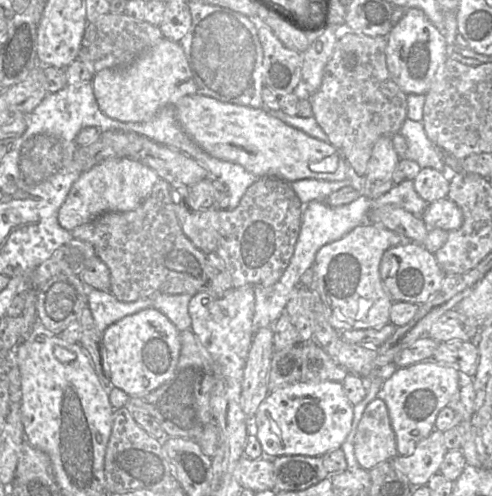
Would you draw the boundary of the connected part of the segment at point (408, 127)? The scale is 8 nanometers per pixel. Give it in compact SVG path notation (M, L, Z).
M406 118L399 133L407 142L404 158L413 160L421 168L433 168L443 173L450 182L455 172L445 166L445 153L428 138L423 123Z

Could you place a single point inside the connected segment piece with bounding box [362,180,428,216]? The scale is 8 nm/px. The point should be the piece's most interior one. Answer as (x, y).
(403, 195)

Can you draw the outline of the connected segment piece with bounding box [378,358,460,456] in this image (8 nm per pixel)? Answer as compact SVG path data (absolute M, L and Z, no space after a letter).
M433 358L399 367L384 380L378 396L386 403L398 455L410 456L414 453L417 444L435 429L440 410L455 402L459 391L459 371L452 366L439 364Z

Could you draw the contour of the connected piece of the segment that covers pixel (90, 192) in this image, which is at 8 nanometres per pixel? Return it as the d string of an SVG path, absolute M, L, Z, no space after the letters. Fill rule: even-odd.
M127 158L106 159L81 173L73 183L59 209L58 222L66 230L87 223L107 212L128 212L136 209L159 180L157 173L141 162Z

